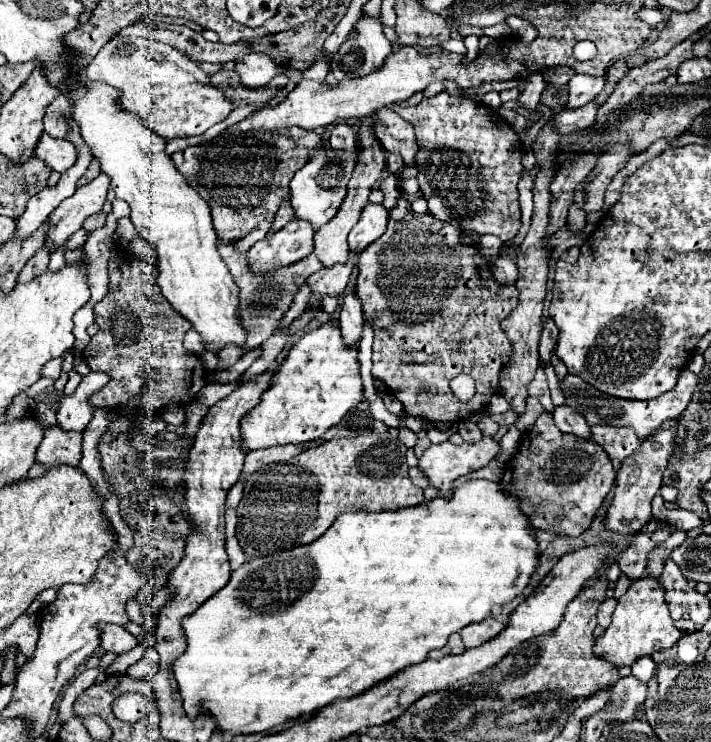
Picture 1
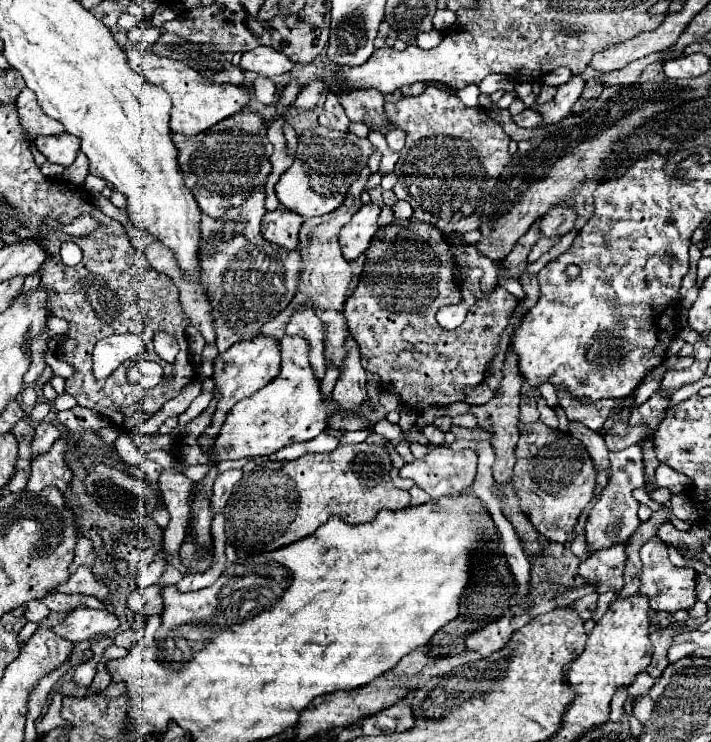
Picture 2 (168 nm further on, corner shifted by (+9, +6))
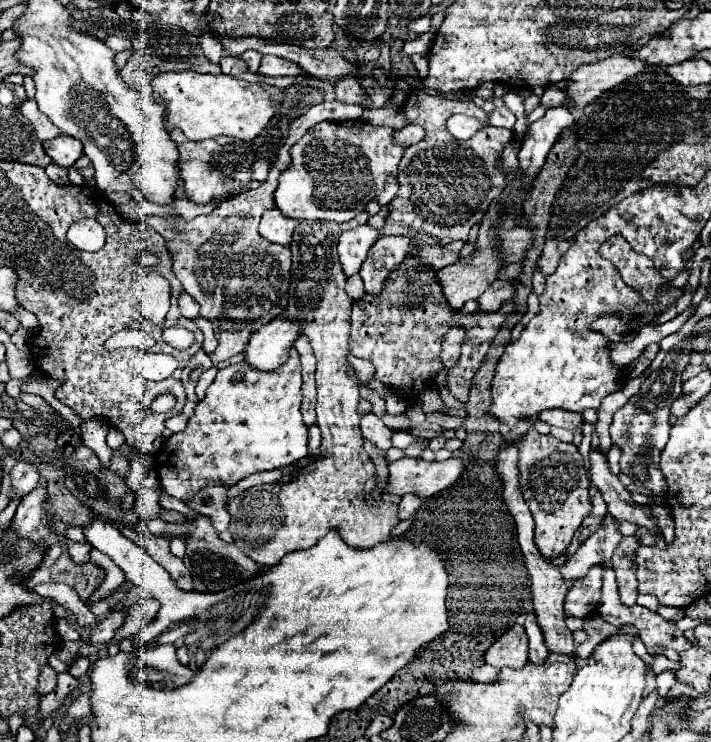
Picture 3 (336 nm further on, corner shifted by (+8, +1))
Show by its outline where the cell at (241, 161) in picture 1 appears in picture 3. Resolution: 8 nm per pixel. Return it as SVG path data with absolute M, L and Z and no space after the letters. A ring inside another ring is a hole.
M171 129L171 141L179 149L179 177L183 179L185 195L195 203L209 203L217 197L227 195L229 191L235 191L249 183L251 177L251 165L255 161L253 153L249 151L249 143L233 139L233 137L217 137L211 141L189 141L179 133L179 129Z

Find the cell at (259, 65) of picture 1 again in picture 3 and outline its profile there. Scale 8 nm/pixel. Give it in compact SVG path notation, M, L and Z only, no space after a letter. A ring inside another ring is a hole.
M265 55L261 61L261 67L259 67L259 73L267 75L267 77L295 77L295 75L301 75L303 71L299 69L299 65L283 59L283 57Z

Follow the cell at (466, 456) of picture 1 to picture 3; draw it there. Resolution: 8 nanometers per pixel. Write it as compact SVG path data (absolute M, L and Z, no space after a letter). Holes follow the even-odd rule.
M403 457L389 465L389 485L383 493L393 493L399 497L407 493L413 493L417 497L431 497L453 485L463 469L465 465L459 457L433 463Z

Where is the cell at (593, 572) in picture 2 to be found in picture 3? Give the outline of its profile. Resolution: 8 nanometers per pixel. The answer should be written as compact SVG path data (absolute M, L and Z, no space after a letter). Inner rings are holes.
M595 565L587 573L587 577L573 581L571 589L567 591L565 615L585 619L591 615L591 611L595 611L601 597L601 577L603 577L603 567Z

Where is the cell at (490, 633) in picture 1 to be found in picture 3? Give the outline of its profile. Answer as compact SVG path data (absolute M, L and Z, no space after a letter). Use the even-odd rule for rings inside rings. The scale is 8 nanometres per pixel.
M513 625L503 633L499 641L491 645L491 649L485 653L485 663L503 669L503 667L513 667L521 669L527 665L527 633L521 625Z

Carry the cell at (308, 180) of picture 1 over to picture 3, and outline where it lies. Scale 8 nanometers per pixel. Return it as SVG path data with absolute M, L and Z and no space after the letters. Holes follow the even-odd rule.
M363 119L359 121L323 121L311 127L293 147L291 165L279 175L279 185L275 189L275 205L285 217L293 219L313 219L313 221L335 221L345 223L365 211L365 205L373 201L387 185L387 177L397 177L397 165L403 157L405 145L393 143L393 127L371 125Z

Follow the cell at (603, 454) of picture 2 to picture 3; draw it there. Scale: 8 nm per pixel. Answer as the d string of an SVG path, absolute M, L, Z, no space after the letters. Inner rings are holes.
M591 449L589 459L591 459L591 483L603 495L603 499L609 507L609 515L619 517L619 521L629 521L629 523L635 523L635 525L643 525L643 527L651 529L655 533L655 537L661 537L659 527L649 517L649 507L633 503L631 493L623 487L619 477L615 477L609 471L607 457L599 449Z

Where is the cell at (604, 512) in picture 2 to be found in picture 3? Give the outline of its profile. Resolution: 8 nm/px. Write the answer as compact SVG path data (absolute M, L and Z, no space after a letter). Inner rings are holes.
M609 517L603 521L603 525L577 549L575 555L567 557L567 561L561 565L561 577L567 581L573 579L581 579L587 575L587 571L593 565L599 563L609 563L611 555L615 551L615 547L621 541L621 533L617 533L617 525L619 521Z

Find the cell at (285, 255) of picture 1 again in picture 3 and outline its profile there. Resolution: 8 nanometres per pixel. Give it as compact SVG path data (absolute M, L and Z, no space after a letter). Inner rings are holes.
M273 207L267 213L263 213L259 233L271 243L279 243L279 245L287 247L291 243L291 235L293 235L295 227L297 227L295 219L285 217L277 207Z

